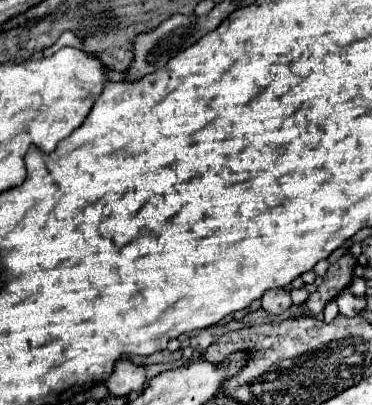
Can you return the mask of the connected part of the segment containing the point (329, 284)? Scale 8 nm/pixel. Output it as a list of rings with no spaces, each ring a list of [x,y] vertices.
[[[346,253],[338,263],[330,265],[326,275],[324,275],[324,281],[322,285],[318,287],[316,293],[312,293],[308,297],[308,301],[304,303],[304,309],[308,309],[308,313],[312,315],[320,315],[324,311],[324,305],[332,299],[336,299],[352,281],[352,271],[354,271],[354,257],[350,253]]]

